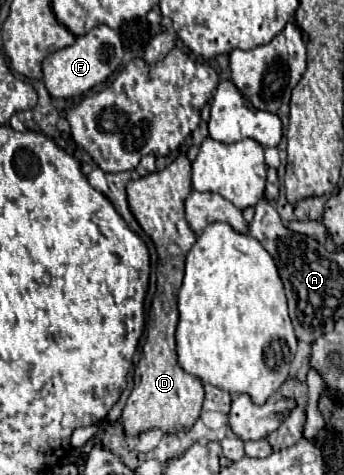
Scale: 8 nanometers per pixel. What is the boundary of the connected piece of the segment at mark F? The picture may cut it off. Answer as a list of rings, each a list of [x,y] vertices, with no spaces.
[[[95,26],[85,36],[79,36],[73,46],[57,50],[45,58],[43,82],[53,98],[61,100],[75,98],[111,78],[119,70],[121,62],[123,62],[123,44],[117,32],[113,32],[109,26]]]

